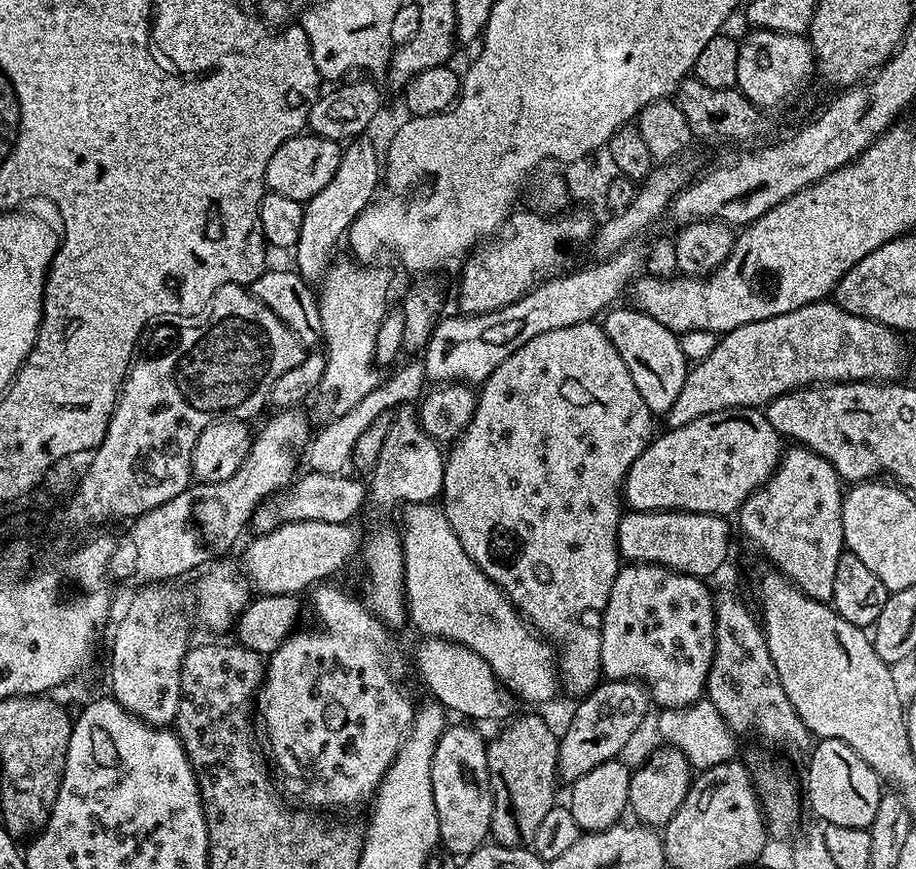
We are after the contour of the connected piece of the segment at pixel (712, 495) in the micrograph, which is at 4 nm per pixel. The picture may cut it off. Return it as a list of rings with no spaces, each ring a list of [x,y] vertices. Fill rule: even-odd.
[[[727,408],[726,410],[718,410],[714,414],[702,414],[702,418],[694,418],[694,422],[686,422],[686,426],[668,428],[659,436],[660,433],[648,441],[646,450],[642,450],[642,454],[638,454],[638,458],[634,458],[634,466],[630,466],[630,470],[624,476],[622,500],[633,512],[697,512],[698,514],[714,514],[725,518],[731,517],[731,512],[732,515],[739,513],[746,498],[750,498],[750,494],[758,491],[772,476],[780,464],[782,455],[780,433],[774,430],[774,426],[770,426],[767,415],[758,408]]]

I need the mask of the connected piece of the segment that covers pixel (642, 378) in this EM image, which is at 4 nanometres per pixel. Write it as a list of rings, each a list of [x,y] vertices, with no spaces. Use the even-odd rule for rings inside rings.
[[[613,306],[603,313],[602,327],[606,338],[610,338],[618,354],[622,354],[622,362],[626,362],[626,370],[630,370],[630,378],[634,378],[642,402],[646,402],[652,413],[666,414],[670,406],[674,406],[674,398],[678,398],[690,367],[690,361],[682,354],[680,336],[662,326],[662,322],[654,322],[650,314],[635,306],[620,307]]]

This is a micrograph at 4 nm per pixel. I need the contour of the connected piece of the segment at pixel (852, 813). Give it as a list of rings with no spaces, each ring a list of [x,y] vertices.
[[[817,739],[815,744],[811,749],[812,757],[808,760],[807,807],[809,804],[821,816],[824,824],[869,828],[874,822],[882,795],[880,777],[869,764],[862,762],[857,752],[846,746],[846,742]]]

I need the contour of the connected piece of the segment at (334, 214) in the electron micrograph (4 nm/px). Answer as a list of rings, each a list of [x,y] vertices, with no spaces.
[[[353,138],[343,145],[338,162],[338,170],[334,170],[334,178],[318,190],[304,204],[302,214],[302,231],[298,233],[298,242],[294,249],[296,255],[295,271],[302,279],[309,282],[320,282],[324,279],[328,265],[333,263],[337,255],[336,243],[343,241],[348,228],[358,218],[358,214],[372,203],[382,184],[382,156],[376,153],[374,145],[368,138]]]

